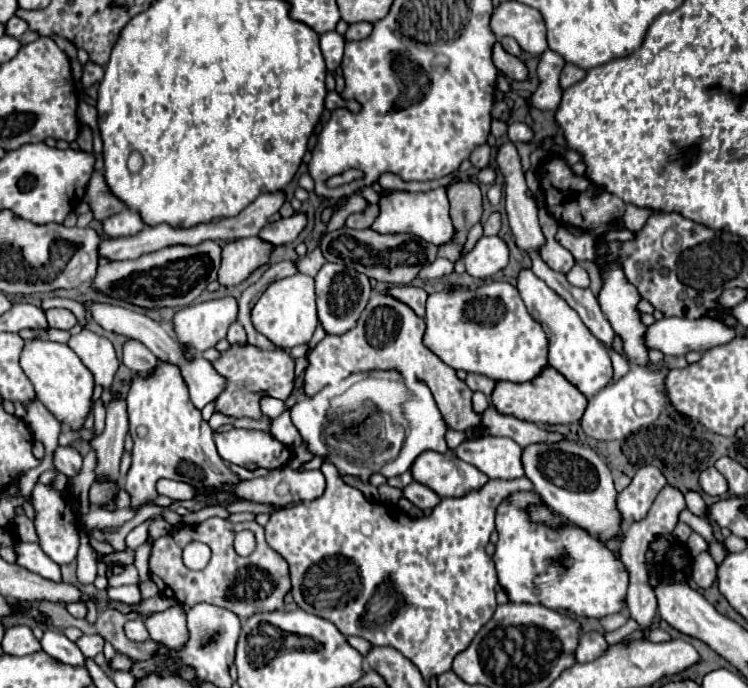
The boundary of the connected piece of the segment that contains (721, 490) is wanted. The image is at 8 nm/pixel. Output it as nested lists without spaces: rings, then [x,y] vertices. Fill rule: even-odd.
[[[716,468],[704,470],[698,478],[698,484],[700,484],[700,490],[706,492],[708,496],[726,496],[726,492],[728,492],[726,478]]]

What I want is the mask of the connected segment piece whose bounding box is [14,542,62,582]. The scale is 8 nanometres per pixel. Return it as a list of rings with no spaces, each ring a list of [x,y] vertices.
[[[18,542],[14,546],[14,552],[16,552],[16,564],[30,570],[30,572],[36,572],[40,574],[42,578],[48,578],[48,580],[54,580],[54,582],[60,582],[60,566],[56,566],[56,562],[52,562],[42,550],[38,544],[26,544],[26,542]]]

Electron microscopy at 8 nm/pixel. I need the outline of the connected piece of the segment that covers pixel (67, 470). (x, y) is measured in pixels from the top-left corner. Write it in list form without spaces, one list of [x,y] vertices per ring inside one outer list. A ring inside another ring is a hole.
[[[58,446],[54,450],[54,468],[68,478],[74,478],[82,468],[82,456],[72,446]]]

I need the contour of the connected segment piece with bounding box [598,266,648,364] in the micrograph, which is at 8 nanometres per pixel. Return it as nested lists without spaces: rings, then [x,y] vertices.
[[[608,266],[608,274],[602,274],[602,292],[598,296],[598,302],[614,332],[622,336],[624,352],[630,364],[648,362],[648,350],[640,346],[644,324],[640,322],[640,312],[636,310],[638,300],[640,296],[636,290],[624,282],[624,272],[620,266]]]

